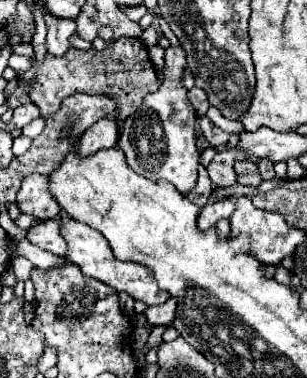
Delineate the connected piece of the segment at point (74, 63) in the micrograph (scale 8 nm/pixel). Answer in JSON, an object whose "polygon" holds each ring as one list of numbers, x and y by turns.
{"polygon":[[120,37,104,51,68,49,64,57,46,55,46,59,40,67,32,67,20,79,34,79,36,81,36,85,30,91,30,97,40,107,40,113,44,119,54,115,60,109,62,101,68,95,72,95,72,91,86,93,86,95,110,97,116,103,116,111,118,111,116,125,120,131,122,131,122,121,138,109,144,95,154,93,160,87,158,71,148,57,148,49,146,49,144,41,134,39,134,37]]}

